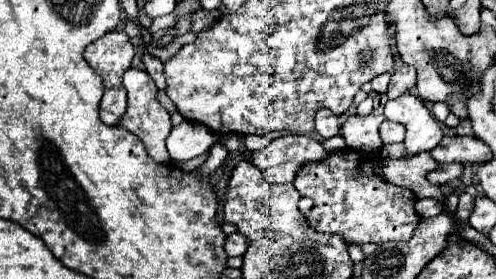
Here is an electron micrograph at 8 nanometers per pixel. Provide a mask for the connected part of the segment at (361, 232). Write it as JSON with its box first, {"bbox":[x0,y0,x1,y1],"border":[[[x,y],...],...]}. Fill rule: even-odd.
{"bbox":[295,151,421,245],"border":[[[333,151],[327,159],[305,163],[295,177],[295,189],[301,197],[311,197],[315,205],[309,209],[307,219],[315,231],[337,233],[347,243],[365,245],[383,241],[409,239],[415,231],[415,225],[421,217],[415,211],[415,193],[405,187],[383,181],[381,177],[381,161],[383,157],[375,155],[365,159],[357,151]],[[361,185],[361,187],[351,187]]]}

